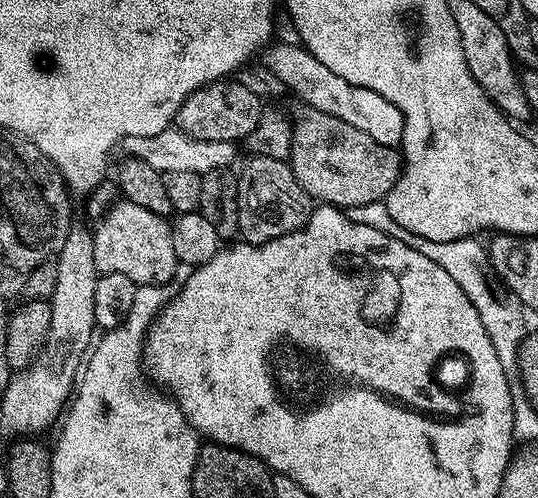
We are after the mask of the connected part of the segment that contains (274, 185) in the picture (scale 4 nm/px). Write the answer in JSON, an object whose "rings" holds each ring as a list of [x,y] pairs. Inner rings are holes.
{"rings":[[[250,156],[238,174],[239,231],[244,242],[263,245],[302,229],[313,212],[313,202],[297,182],[290,164],[279,158]]]}

